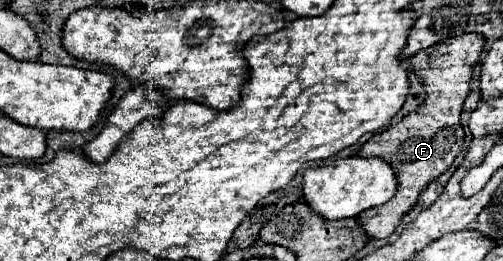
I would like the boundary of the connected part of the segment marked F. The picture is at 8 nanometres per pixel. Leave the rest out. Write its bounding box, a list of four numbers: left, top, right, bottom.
[358,32,486,238]

